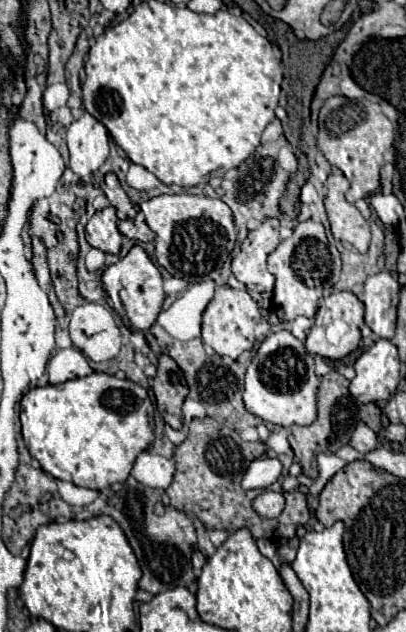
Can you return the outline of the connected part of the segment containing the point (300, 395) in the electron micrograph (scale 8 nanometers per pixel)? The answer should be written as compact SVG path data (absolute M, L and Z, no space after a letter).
M289 331L271 333L251 359L245 375L245 407L261 417L265 423L275 423L281 427L309 425L315 421L317 403L315 393L319 379L313 371L313 357L305 351L303 341L293 337Z

